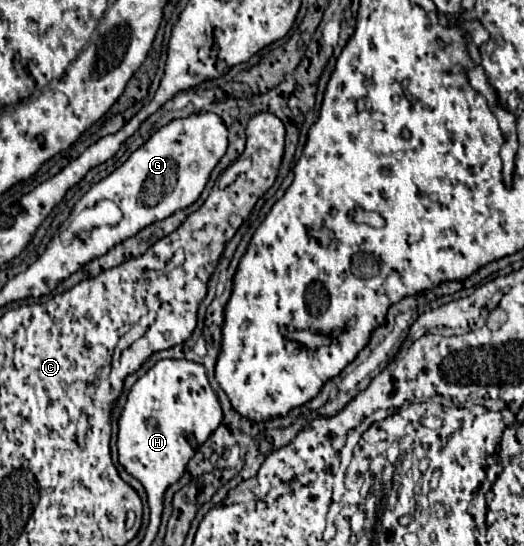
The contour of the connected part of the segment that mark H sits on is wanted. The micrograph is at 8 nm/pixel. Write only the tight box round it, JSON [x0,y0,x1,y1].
[118,360,220,524]

